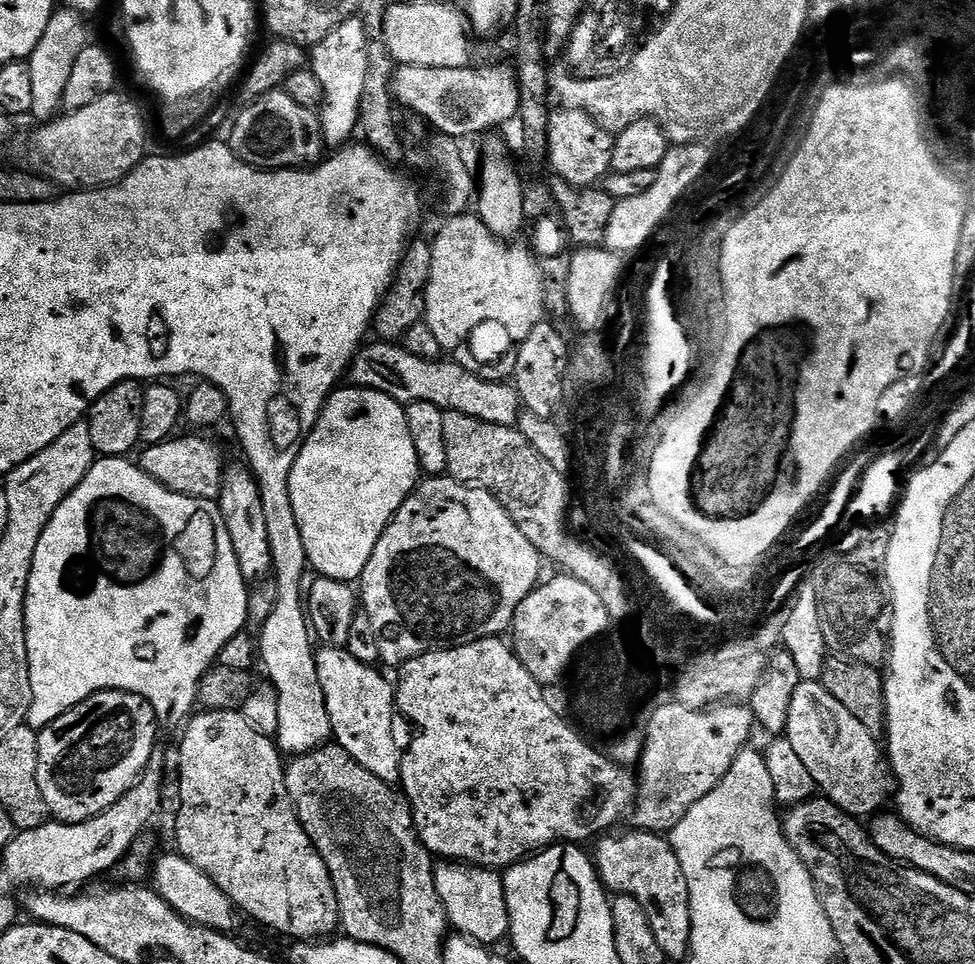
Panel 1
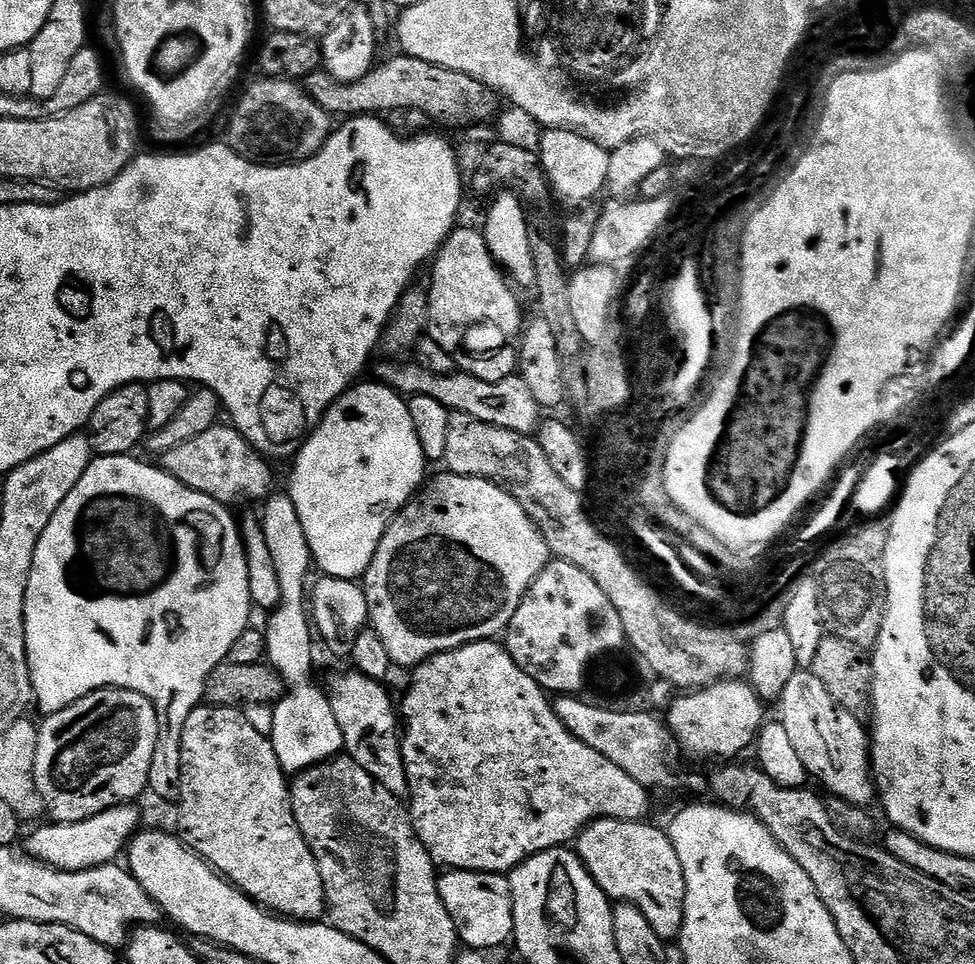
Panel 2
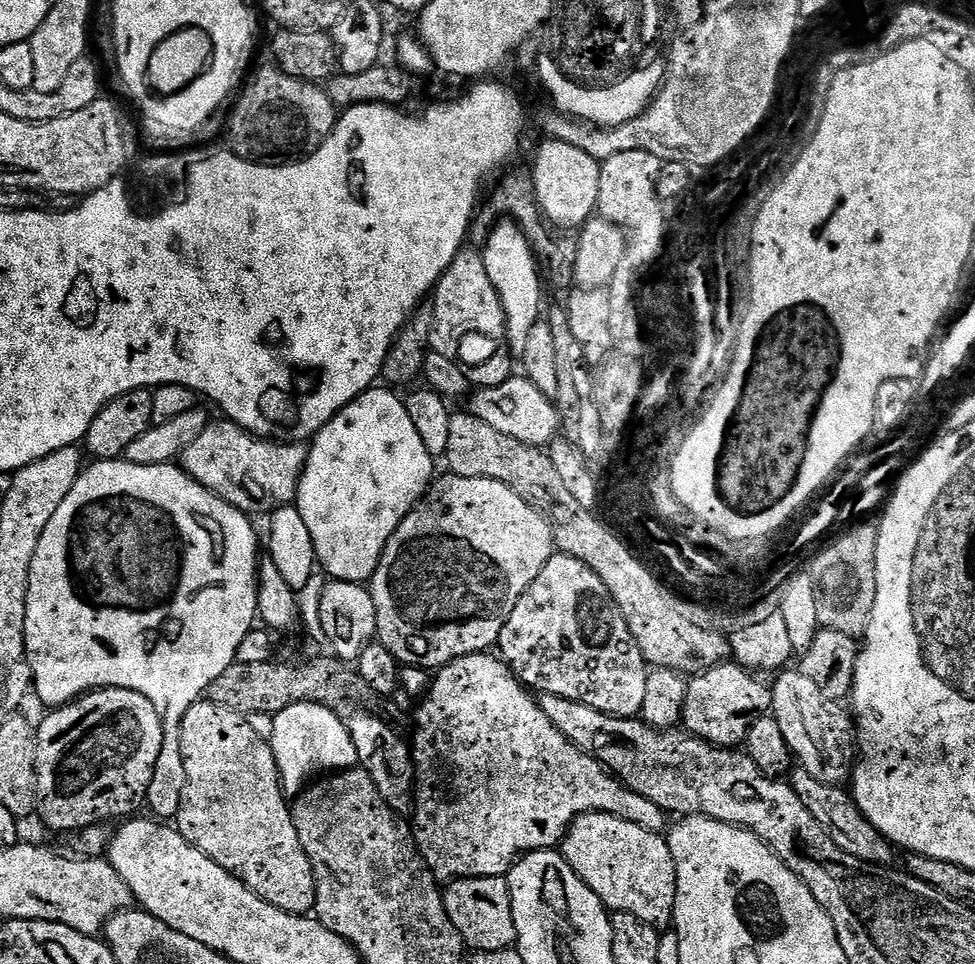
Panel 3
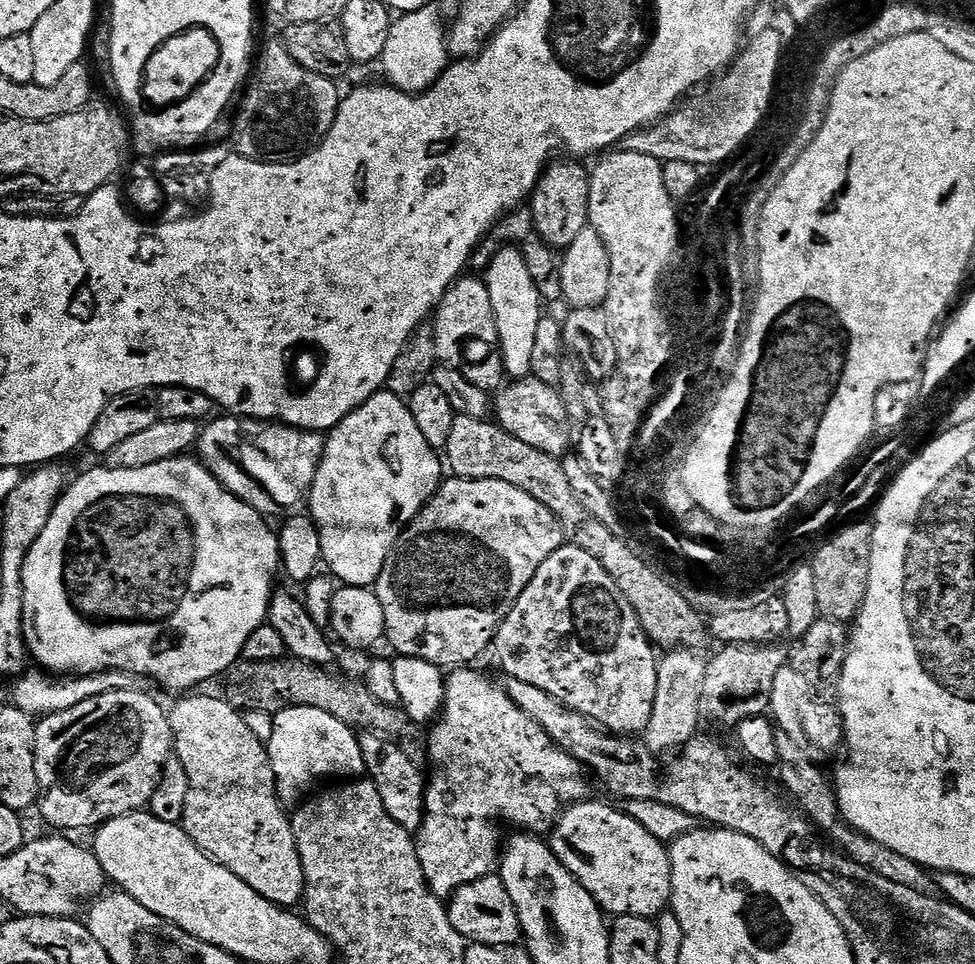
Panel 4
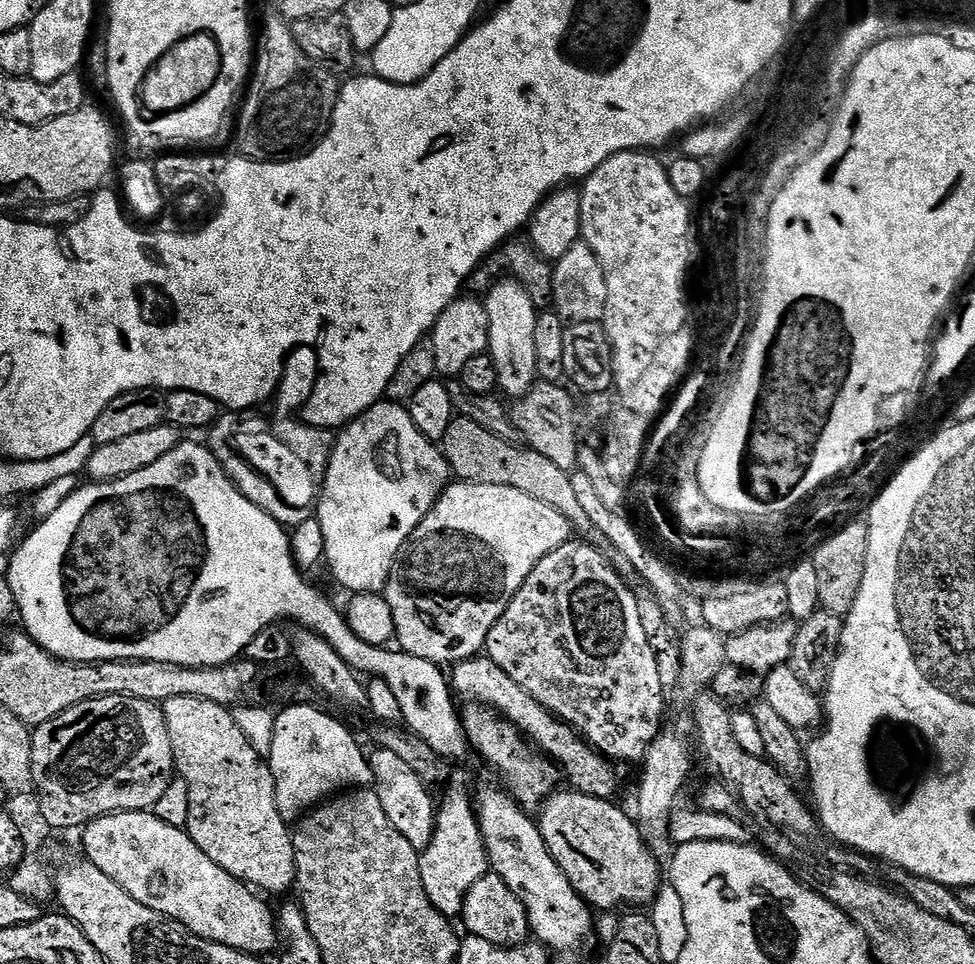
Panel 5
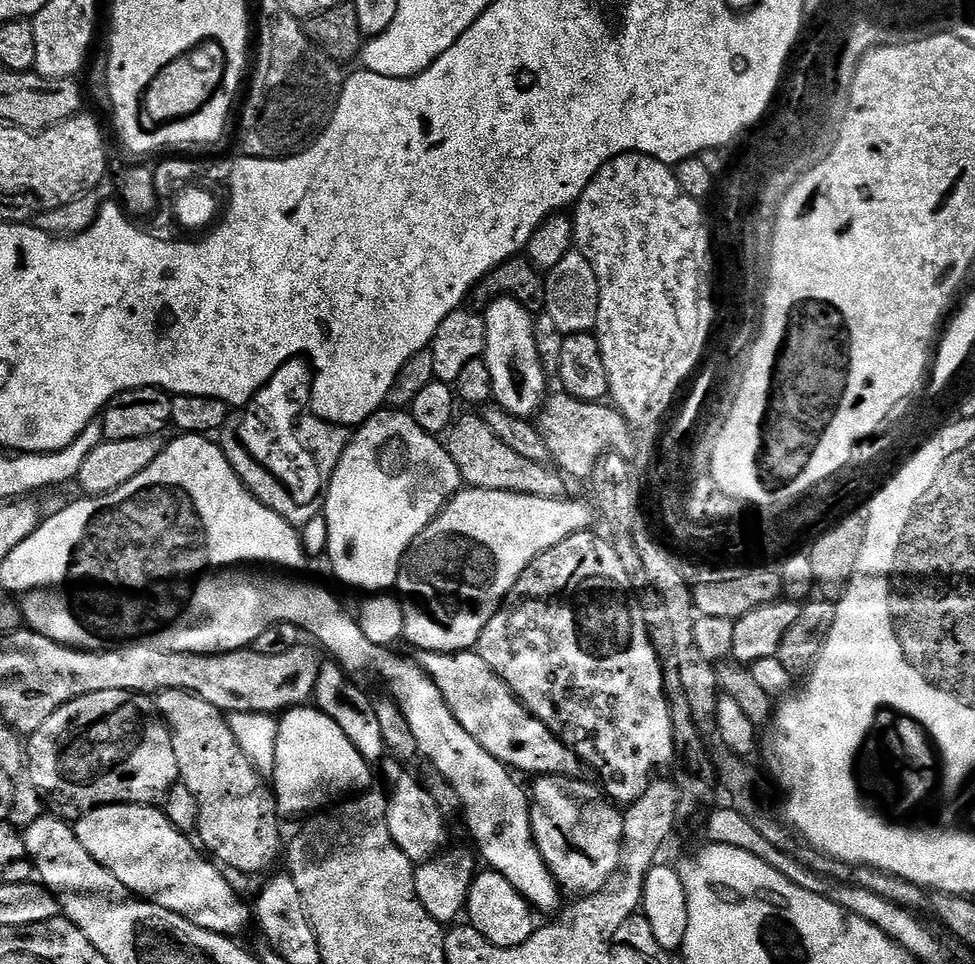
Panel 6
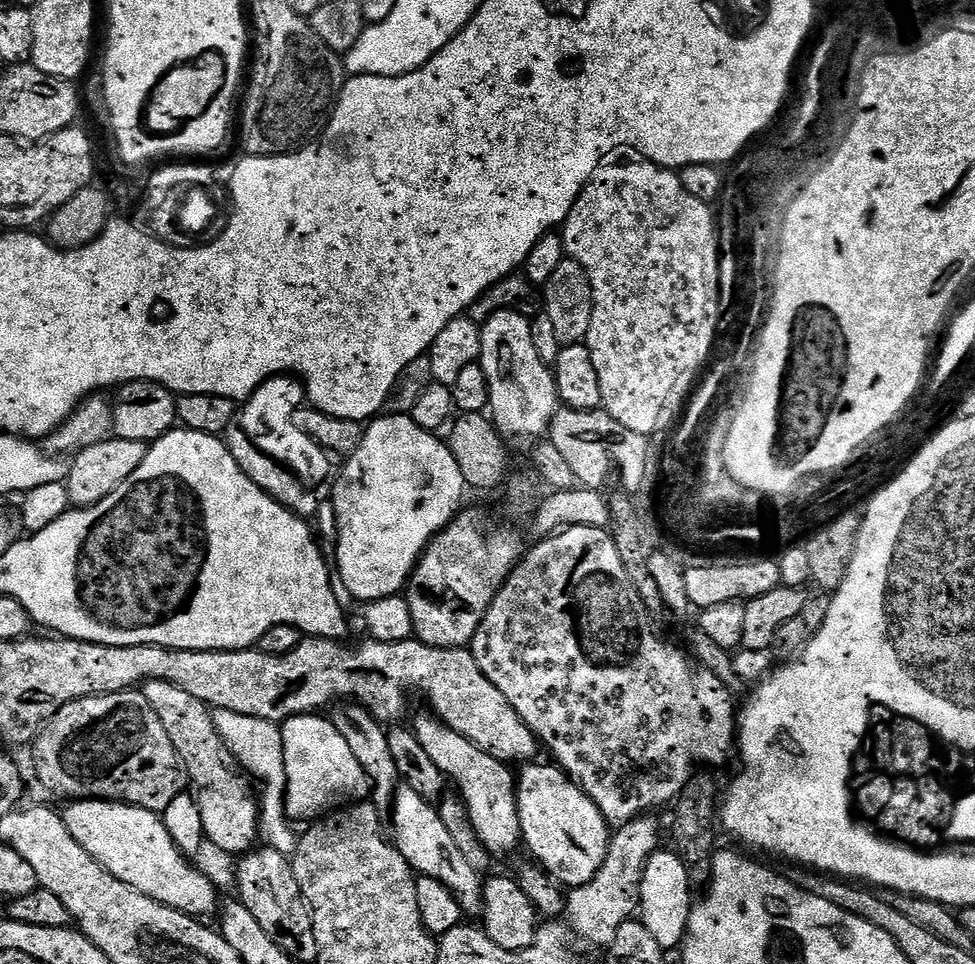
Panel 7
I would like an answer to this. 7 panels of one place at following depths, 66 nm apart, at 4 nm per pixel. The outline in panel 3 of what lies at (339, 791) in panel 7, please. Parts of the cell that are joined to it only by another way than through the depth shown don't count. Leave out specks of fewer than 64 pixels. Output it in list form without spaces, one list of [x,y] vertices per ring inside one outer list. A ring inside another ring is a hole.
[[[312,703],[290,705],[288,709],[273,715],[274,732],[270,743],[285,797],[299,796],[321,774],[357,767],[356,751],[348,725],[336,716],[339,715],[333,709]]]

